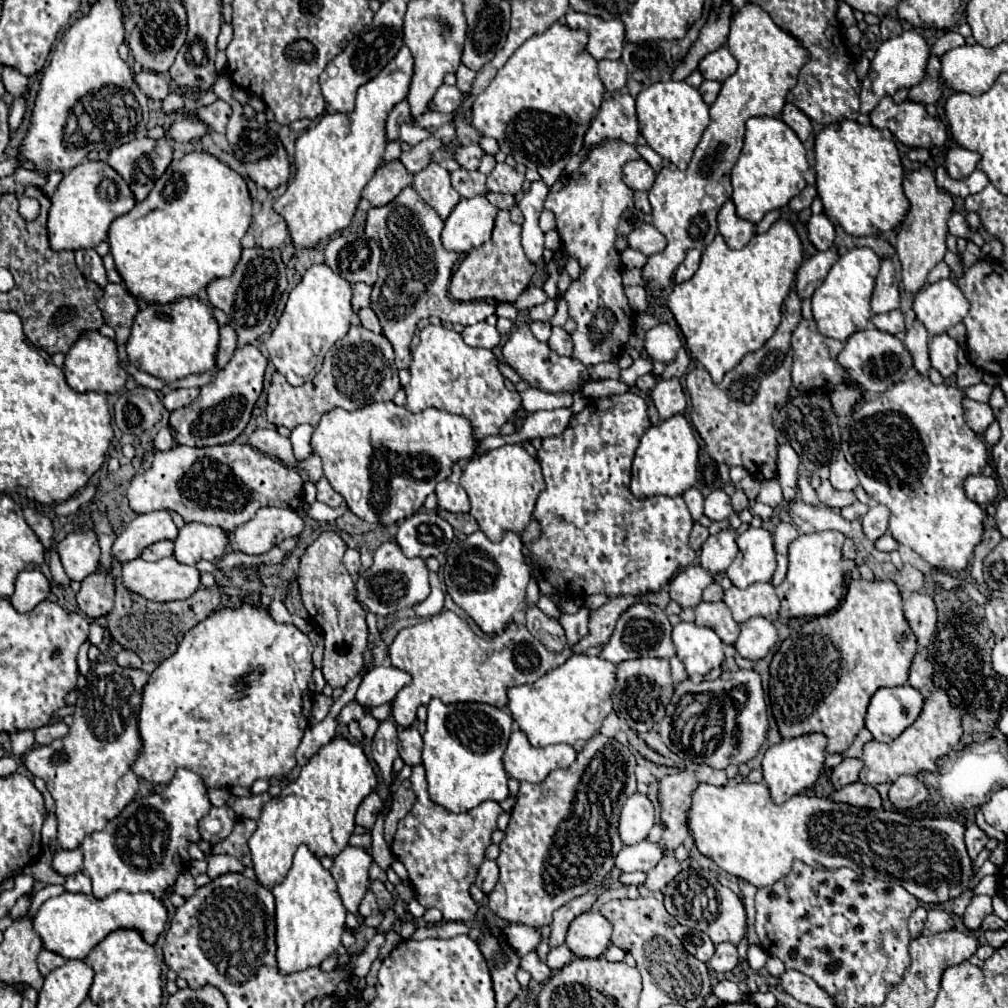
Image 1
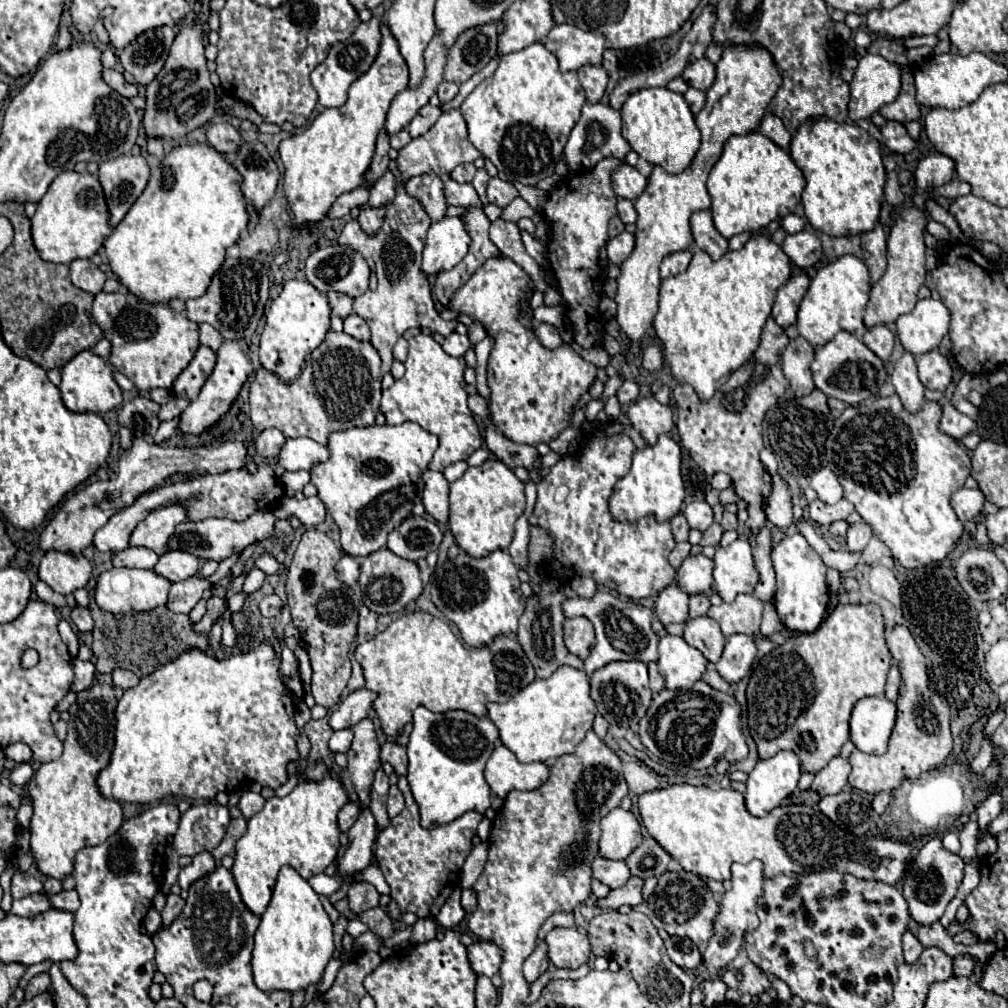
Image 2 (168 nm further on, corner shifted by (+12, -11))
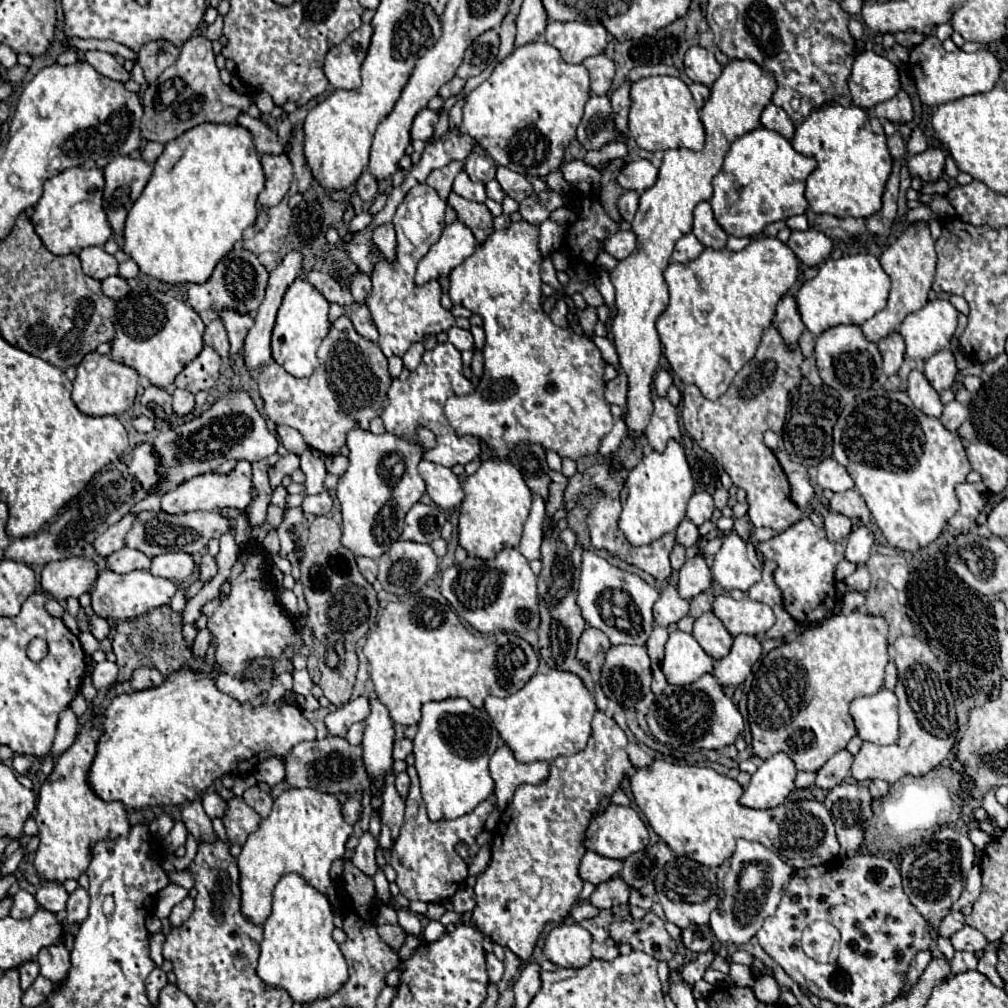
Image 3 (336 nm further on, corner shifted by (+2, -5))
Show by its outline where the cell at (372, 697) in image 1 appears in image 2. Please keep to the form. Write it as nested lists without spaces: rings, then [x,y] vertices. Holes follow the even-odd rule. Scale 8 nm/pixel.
[[[360,688],[352,692],[346,700],[340,702],[338,710],[330,714],[328,724],[332,730],[344,730],[354,726],[356,722],[364,720],[368,716],[368,710],[372,708],[372,702],[376,698],[376,692],[370,692],[366,688]]]

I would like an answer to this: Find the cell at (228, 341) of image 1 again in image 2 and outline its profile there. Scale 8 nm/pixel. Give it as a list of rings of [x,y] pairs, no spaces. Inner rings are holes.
[[[200,346],[190,364],[182,370],[182,374],[174,380],[172,394],[176,398],[184,400],[196,400],[200,388],[204,386],[206,378],[212,374],[216,364],[216,352],[212,352],[208,346]]]

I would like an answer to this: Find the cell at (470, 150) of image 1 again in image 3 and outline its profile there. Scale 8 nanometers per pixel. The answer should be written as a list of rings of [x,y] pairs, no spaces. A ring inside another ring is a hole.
[[[470,154],[466,158],[466,166],[464,170],[468,172],[470,180],[474,182],[488,182],[496,176],[496,164],[490,156],[480,156],[480,154]]]

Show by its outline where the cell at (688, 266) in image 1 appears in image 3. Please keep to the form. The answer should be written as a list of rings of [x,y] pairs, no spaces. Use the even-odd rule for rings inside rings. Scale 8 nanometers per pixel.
[[[686,234],[684,238],[680,238],[676,242],[676,248],[672,252],[672,262],[690,262],[702,250],[704,250],[704,246],[698,242],[698,238],[694,234]]]

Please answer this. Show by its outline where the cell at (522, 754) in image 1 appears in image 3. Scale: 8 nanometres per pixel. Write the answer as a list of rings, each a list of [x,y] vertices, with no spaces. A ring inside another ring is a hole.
[[[500,746],[492,760],[490,760],[490,774],[496,782],[496,798],[498,798],[498,808],[504,810],[508,802],[512,800],[514,790],[520,784],[540,784],[548,778],[550,774],[550,764],[548,762],[518,762],[514,758],[514,752],[508,746]]]

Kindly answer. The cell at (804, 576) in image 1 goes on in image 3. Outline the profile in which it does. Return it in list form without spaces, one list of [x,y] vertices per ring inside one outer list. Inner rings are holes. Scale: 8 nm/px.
[[[804,516],[800,522],[784,530],[772,540],[758,544],[760,554],[764,560],[776,560],[778,568],[774,572],[774,580],[782,590],[784,608],[796,622],[810,622],[818,624],[834,608],[836,602],[836,580],[834,570],[836,564],[844,558],[844,546],[838,542],[830,542],[826,538],[826,532],[816,528],[808,516]]]

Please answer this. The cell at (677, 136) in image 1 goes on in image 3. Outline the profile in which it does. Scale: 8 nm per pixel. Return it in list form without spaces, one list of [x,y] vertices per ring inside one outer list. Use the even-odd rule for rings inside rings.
[[[650,76],[632,84],[630,90],[630,116],[628,132],[636,144],[648,152],[670,150],[670,148],[688,148],[702,150],[706,132],[700,122],[700,114],[694,106],[694,98],[688,86],[680,78],[672,76]]]

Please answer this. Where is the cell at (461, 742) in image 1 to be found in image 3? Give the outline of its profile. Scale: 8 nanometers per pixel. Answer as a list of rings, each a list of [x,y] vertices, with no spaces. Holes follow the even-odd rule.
[[[446,698],[440,702],[428,702],[422,706],[422,720],[418,724],[418,734],[414,736],[414,766],[420,776],[422,798],[428,808],[430,820],[454,820],[470,810],[474,810],[480,802],[488,800],[494,792],[494,780],[488,770],[490,756],[496,752],[500,742],[500,734],[488,716],[486,710],[474,708],[466,698]]]

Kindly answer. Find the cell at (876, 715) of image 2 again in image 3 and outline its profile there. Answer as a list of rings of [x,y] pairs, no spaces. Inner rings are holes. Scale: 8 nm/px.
[[[882,688],[878,694],[860,696],[852,702],[850,714],[862,740],[880,746],[898,742],[898,698],[894,692]]]

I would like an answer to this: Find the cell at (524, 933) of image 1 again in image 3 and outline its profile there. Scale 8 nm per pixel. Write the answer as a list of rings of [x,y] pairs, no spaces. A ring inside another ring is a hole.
[[[488,952],[486,954],[486,966],[488,966],[488,976],[490,976],[490,980],[496,984],[496,982],[500,982],[500,978],[502,978],[502,974],[504,974],[504,964],[494,956],[494,952]]]

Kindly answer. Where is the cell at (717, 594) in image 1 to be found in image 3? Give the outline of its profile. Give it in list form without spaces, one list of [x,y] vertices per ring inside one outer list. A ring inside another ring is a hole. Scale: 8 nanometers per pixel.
[[[708,590],[708,592],[702,592],[702,594],[698,594],[696,598],[692,598],[690,600],[690,616],[692,618],[698,618],[700,614],[704,614],[704,612],[710,612],[712,610],[712,604],[714,604],[714,592],[712,590]]]

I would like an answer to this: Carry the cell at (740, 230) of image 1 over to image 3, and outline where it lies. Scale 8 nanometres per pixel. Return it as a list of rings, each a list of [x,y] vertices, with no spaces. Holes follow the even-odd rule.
[[[700,202],[694,208],[694,236],[704,244],[710,246],[714,250],[722,250],[726,248],[728,242],[728,234],[724,232],[724,228],[716,222],[714,214],[712,214],[712,206],[710,202]]]

